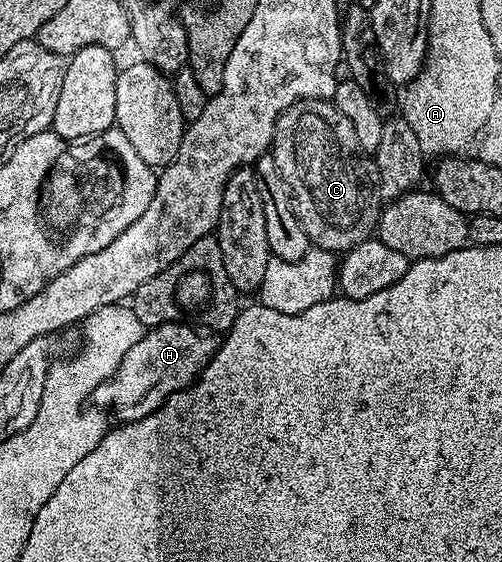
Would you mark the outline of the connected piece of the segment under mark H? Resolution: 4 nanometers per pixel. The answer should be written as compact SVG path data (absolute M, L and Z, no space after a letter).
M178 323L149 327L141 340L130 346L116 373L92 391L91 403L97 409L107 410L113 417L116 415L117 421L127 422L146 418L146 414L161 408L175 392L189 388L214 358L218 340L215 335L207 336L188 324Z

